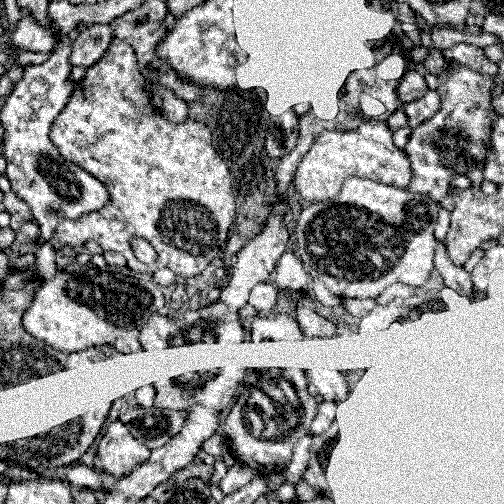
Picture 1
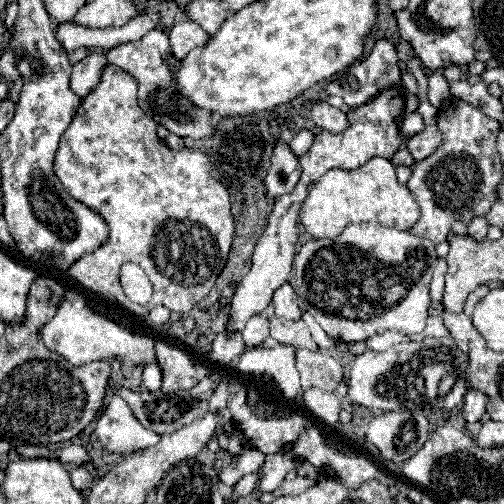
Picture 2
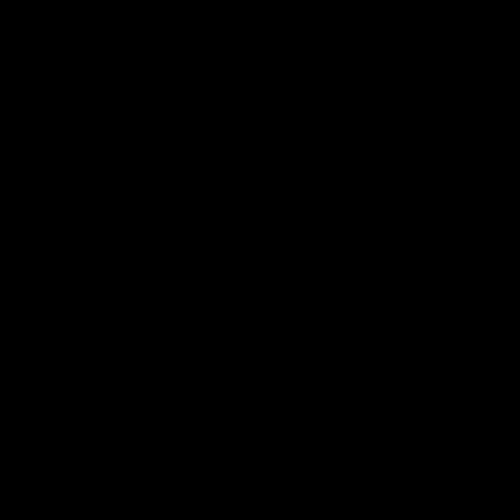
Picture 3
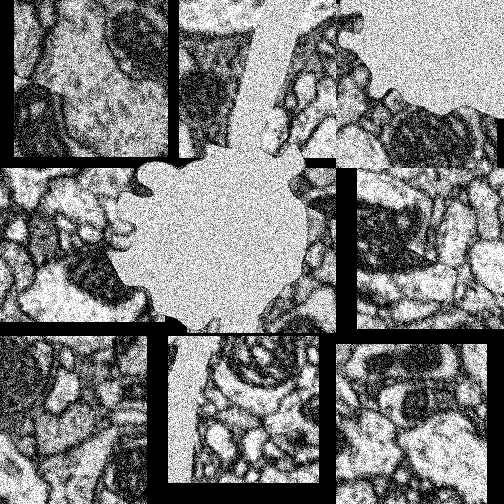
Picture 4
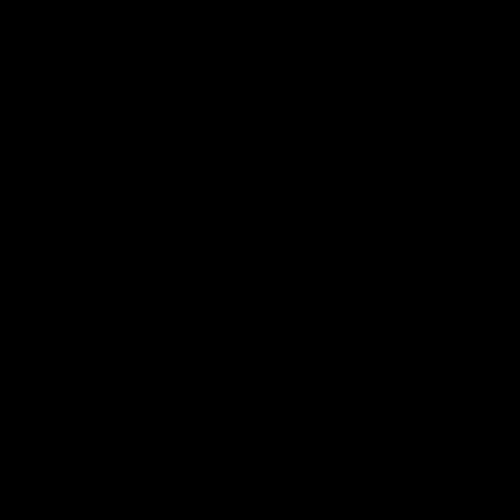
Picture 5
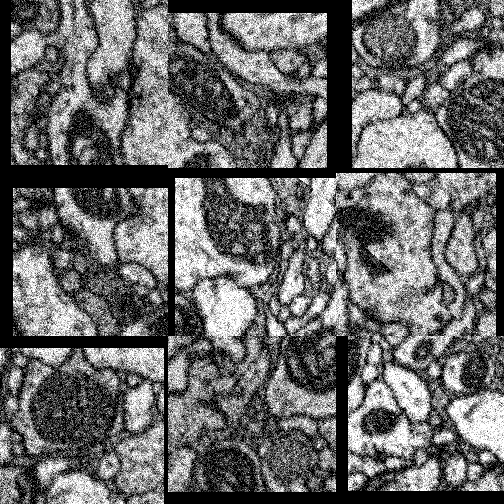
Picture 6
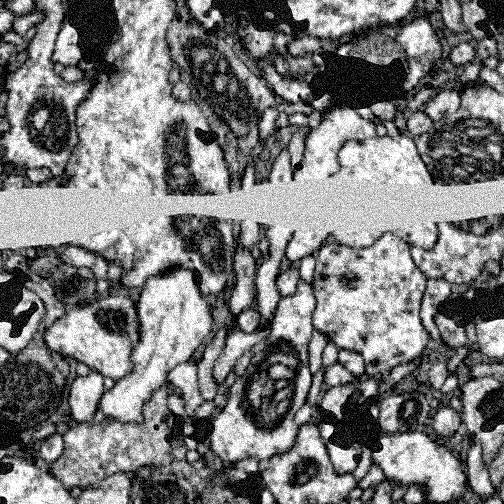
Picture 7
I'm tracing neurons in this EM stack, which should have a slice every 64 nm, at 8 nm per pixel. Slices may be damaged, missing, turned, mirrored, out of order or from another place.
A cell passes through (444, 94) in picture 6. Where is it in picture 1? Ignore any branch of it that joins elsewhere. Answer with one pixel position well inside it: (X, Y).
(397, 120)

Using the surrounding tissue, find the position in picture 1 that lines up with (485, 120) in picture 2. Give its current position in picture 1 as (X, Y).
(482, 84)

